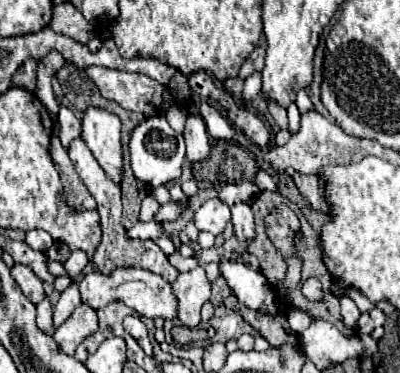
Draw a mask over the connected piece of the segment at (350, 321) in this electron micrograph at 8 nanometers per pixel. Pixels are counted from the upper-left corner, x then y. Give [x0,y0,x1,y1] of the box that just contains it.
[340,295,360,327]

